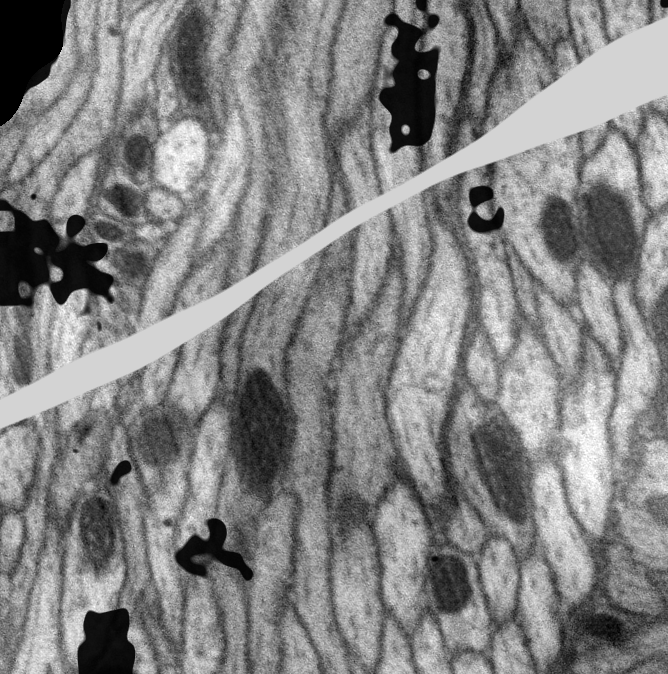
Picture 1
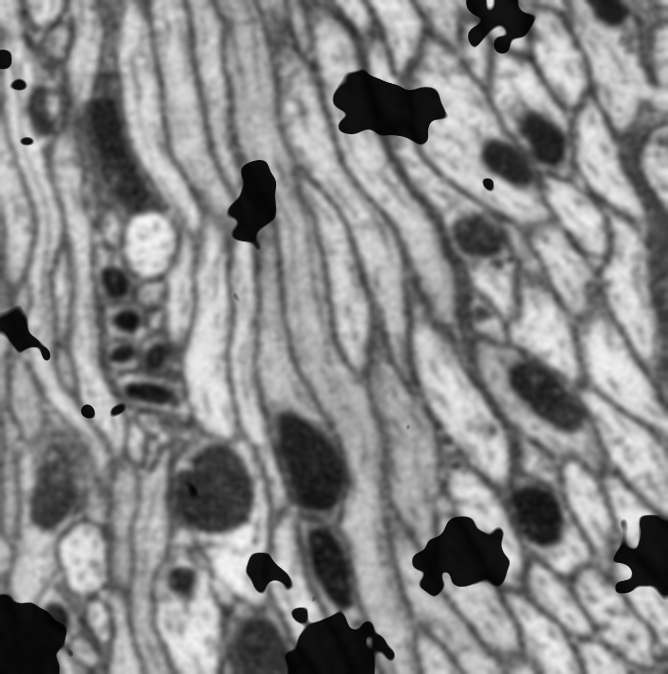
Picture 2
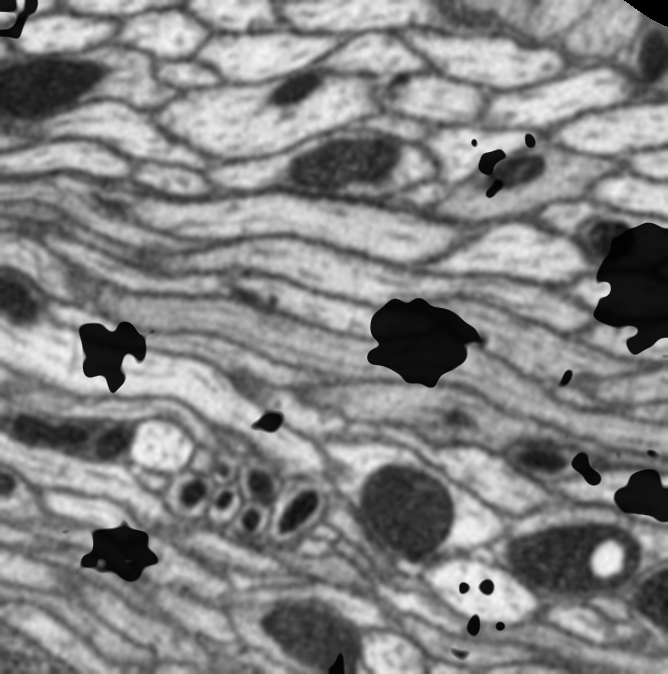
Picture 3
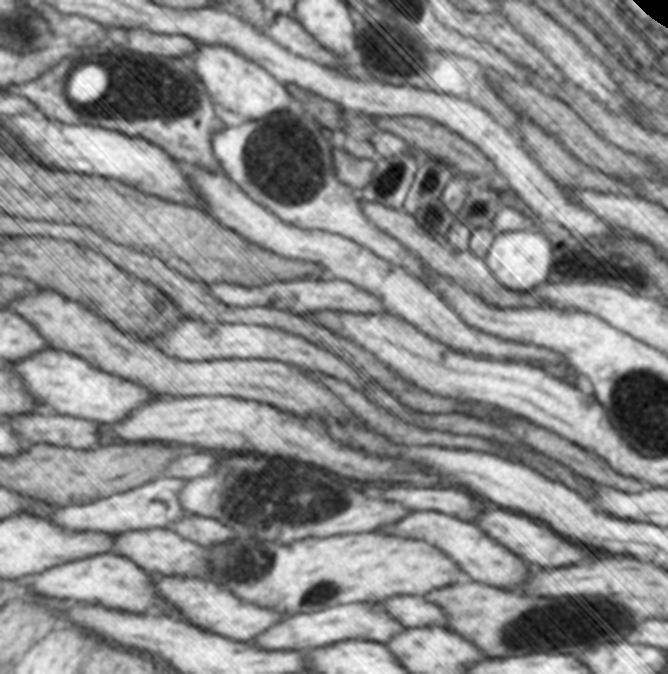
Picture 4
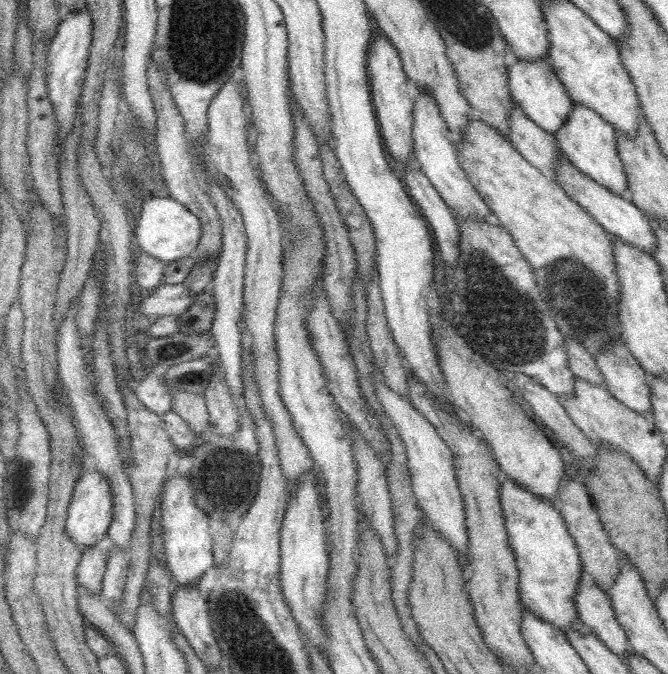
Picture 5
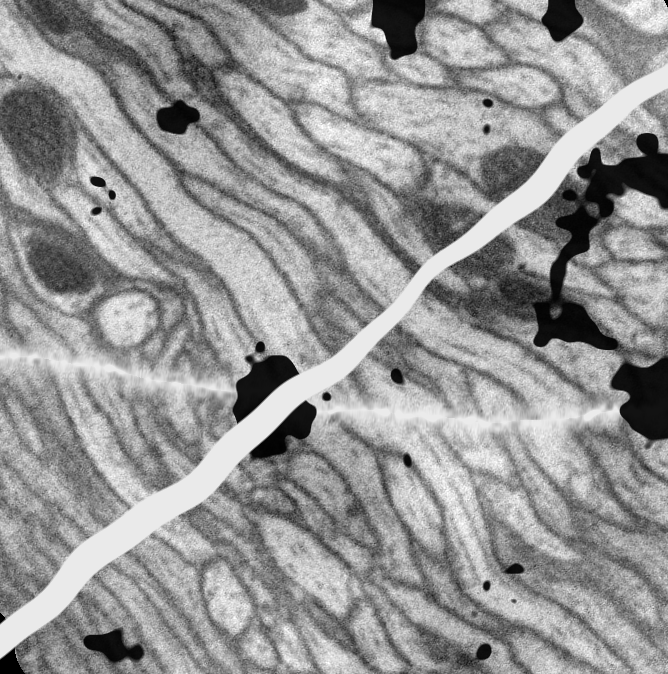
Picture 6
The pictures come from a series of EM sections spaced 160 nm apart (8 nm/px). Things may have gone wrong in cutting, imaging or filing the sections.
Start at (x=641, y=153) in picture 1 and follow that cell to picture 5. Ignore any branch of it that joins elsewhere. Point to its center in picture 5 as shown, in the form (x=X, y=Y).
(x=588, y=142)

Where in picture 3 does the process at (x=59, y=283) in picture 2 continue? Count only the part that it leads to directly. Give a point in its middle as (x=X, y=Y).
(x=102, y=514)

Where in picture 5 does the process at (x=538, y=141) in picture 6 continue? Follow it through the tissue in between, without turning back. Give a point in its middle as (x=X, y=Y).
(x=573, y=258)

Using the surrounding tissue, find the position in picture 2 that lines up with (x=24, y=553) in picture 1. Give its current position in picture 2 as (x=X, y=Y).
(x=119, y=644)

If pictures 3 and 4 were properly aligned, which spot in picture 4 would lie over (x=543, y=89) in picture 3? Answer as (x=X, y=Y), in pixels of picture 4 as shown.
(x=96, y=558)

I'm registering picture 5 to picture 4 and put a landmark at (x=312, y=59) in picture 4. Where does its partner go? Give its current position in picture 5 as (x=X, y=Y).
(x=123, y=520)

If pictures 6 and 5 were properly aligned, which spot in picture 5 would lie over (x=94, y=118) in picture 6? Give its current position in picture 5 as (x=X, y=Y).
(x=255, y=50)

